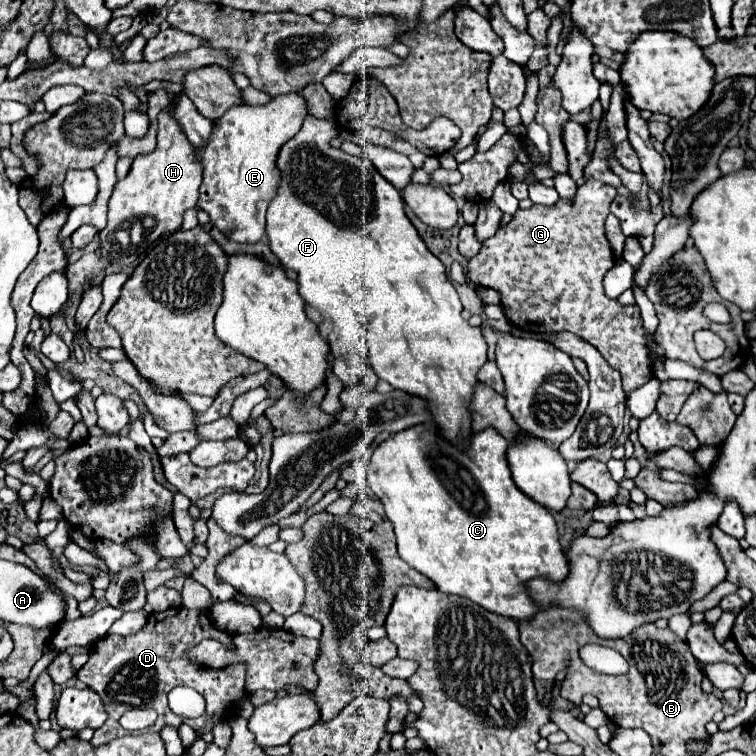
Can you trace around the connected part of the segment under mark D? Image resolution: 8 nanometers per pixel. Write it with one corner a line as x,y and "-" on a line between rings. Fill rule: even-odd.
183,606
169,608
164,612
155,614
155,626
145,626
141,632
133,636
117,636
109,634
107,638
93,644
89,662
77,672
77,678
85,682
93,692
97,692
103,700
103,706
109,714
103,728
99,728
93,738
89,740
91,746
103,746
113,738
129,734
119,726
119,718
133,708
153,708
157,710
159,718
157,724
151,728
153,732
161,732
165,726
179,728
181,724
189,724
195,732
205,730
205,722
209,716
233,716
241,698
247,696
245,692
245,670
243,666
227,666
221,670
207,670
207,668
193,668
193,664
185,658
185,652
193,648
203,638
211,638
221,642
227,648
233,648
231,634
225,634
215,628
211,622
209,610
187,610
-
175,686
189,686
197,690
207,702
207,714
201,718
181,718
173,714
167,706
167,694

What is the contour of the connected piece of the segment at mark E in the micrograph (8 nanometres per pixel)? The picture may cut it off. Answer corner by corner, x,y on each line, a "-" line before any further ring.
299,94
277,96
267,106
249,106
249,104
233,106
213,126
213,136
211,136
209,144
203,150
197,150
197,156
203,164
203,186
201,186
201,196
199,196
197,208
205,210
211,218
211,222
227,238
231,238
239,244
255,244
263,238
265,212
267,212
269,202
275,198
279,182
281,182
281,172
277,168
277,154
279,154
281,146
299,132
305,116
307,116
307,104

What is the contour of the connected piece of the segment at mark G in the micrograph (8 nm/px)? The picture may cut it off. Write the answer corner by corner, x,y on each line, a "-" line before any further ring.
587,180
579,186
573,202
559,200
553,206
533,204
529,210
519,210
513,220
499,228
499,232
481,246
479,254
469,260
467,276
485,288
493,288
501,294
501,304
507,320
535,334
553,334
553,332
573,332
579,338
593,344
601,356
621,372
625,392
631,392
653,376
651,370
651,350
649,350
649,334
643,328
643,318
639,314
637,304
623,306
617,300
605,296
603,276
613,268
615,258
613,250
605,238
605,218
609,216
609,206
617,190
605,182

